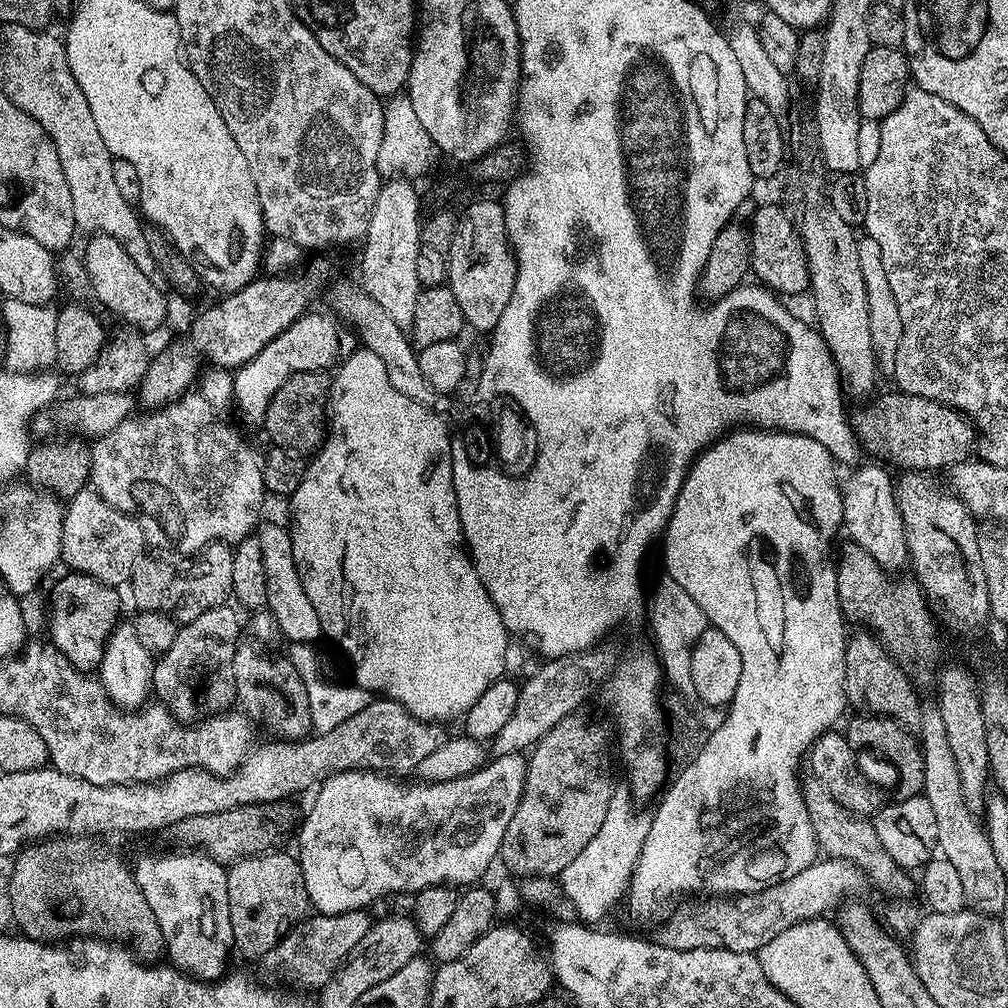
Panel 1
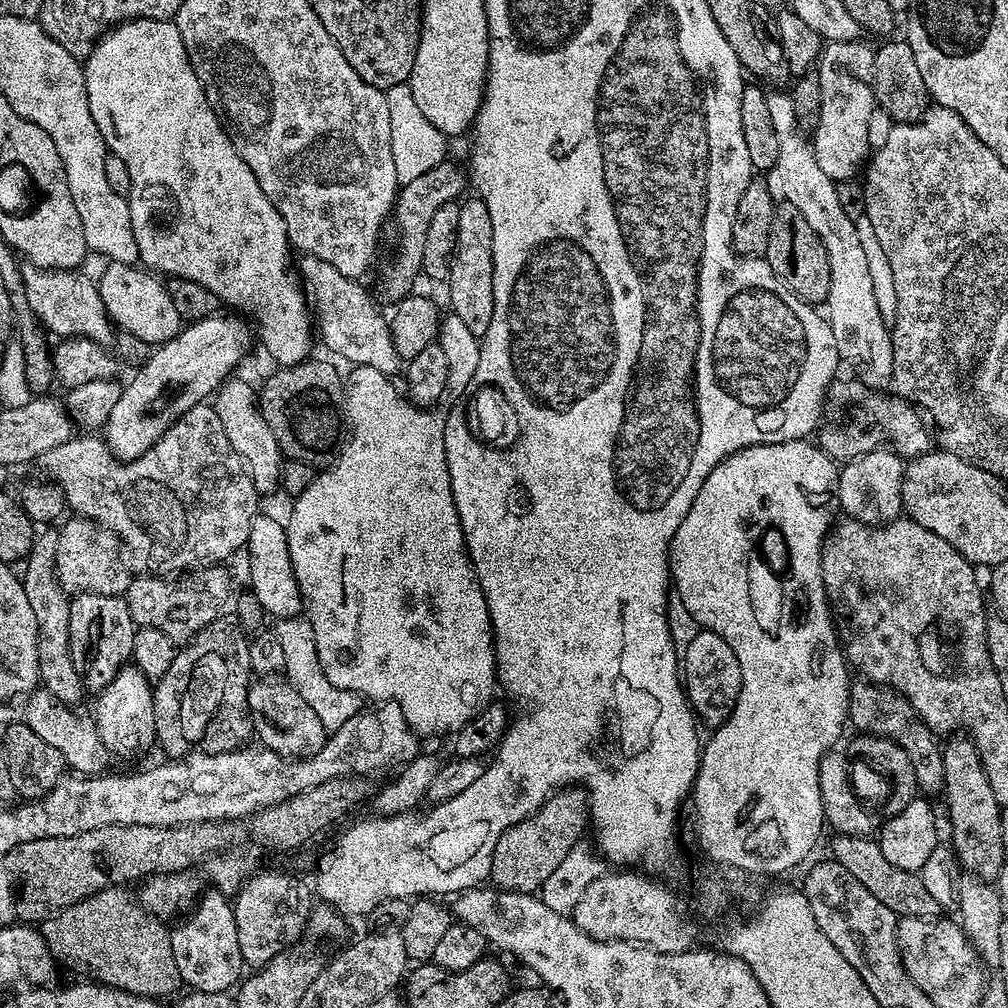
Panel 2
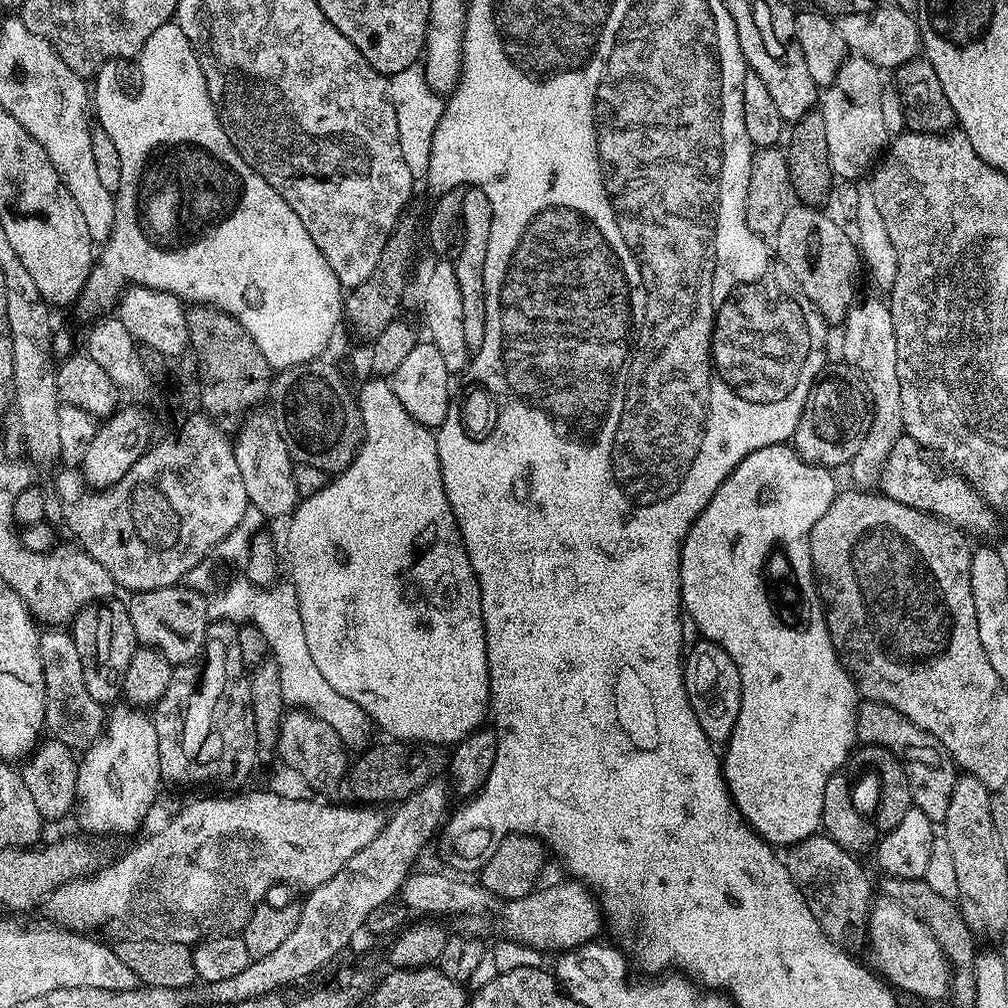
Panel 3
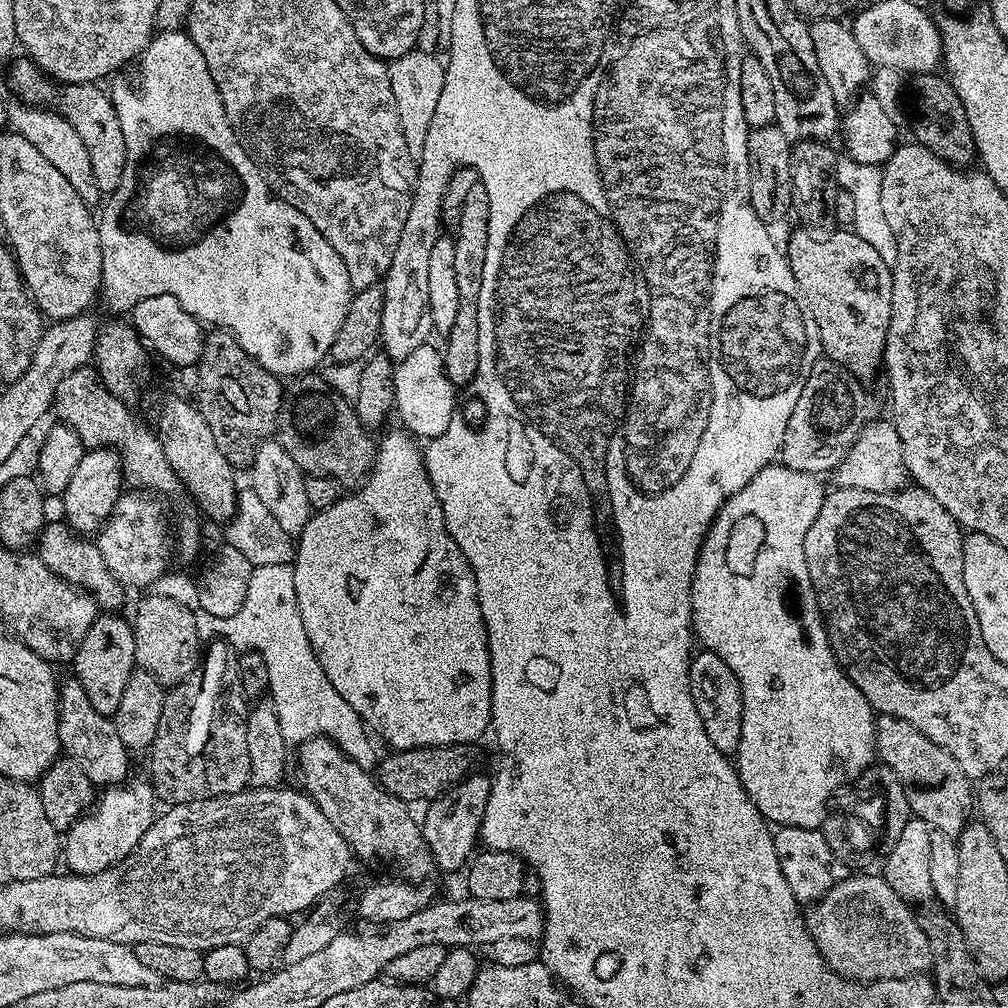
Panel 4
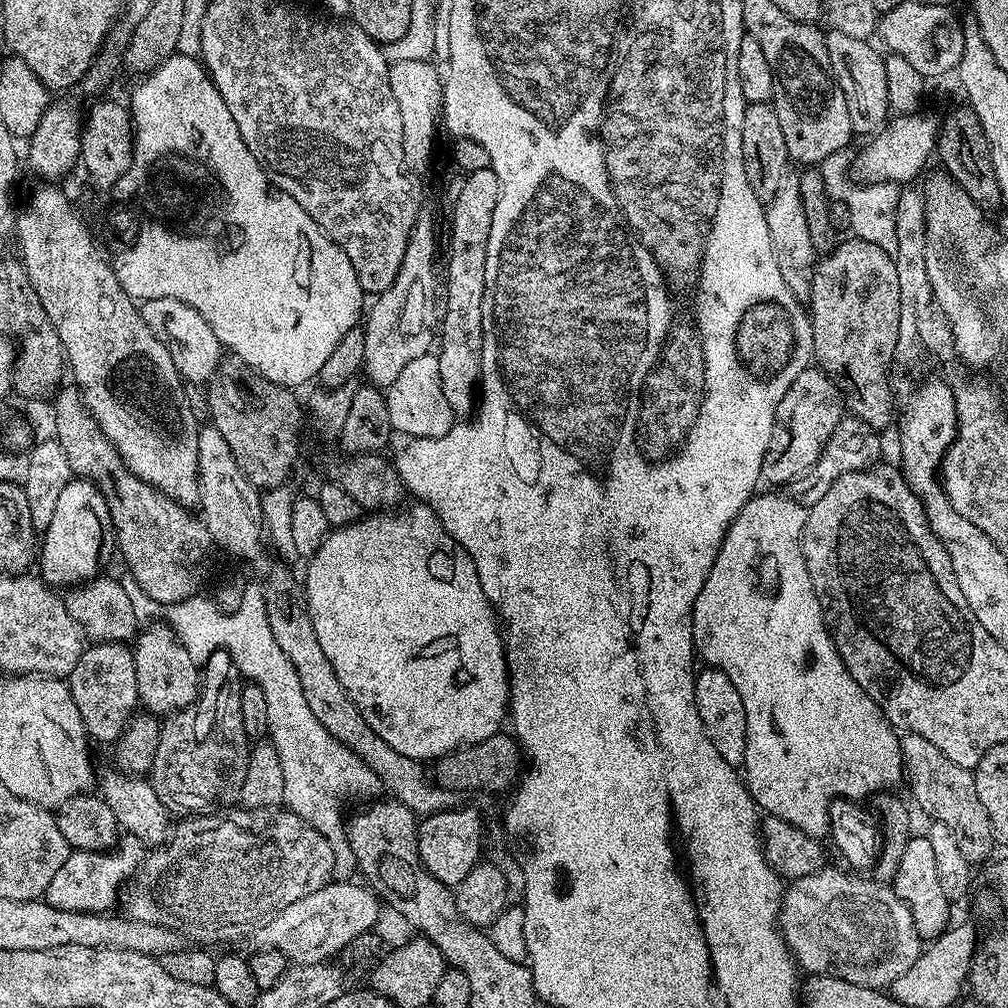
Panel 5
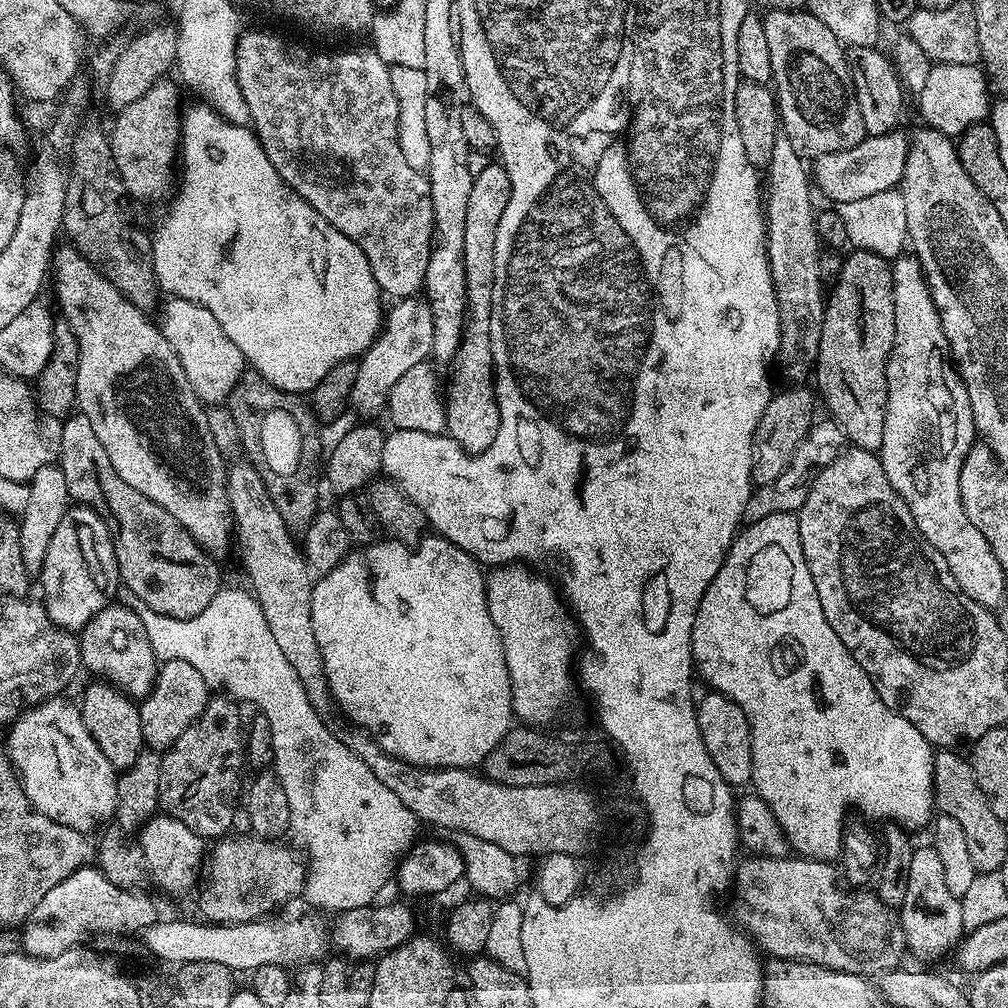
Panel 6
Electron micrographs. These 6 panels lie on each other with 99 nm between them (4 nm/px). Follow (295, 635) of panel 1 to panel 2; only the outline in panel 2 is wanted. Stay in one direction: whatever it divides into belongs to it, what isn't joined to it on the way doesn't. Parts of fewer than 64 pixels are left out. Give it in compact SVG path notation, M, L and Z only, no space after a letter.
M257 514L254 522L250 522L250 538L246 545L248 552L248 576L252 579L250 591L262 602L265 613L269 617L283 618L298 616L302 612L300 587L294 578L294 566L290 562L290 546L288 545L288 529L272 516Z

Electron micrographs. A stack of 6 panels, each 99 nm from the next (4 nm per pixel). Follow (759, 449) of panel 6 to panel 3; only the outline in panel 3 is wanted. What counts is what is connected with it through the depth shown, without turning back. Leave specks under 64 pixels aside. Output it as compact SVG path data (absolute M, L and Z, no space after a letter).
M843 362L837 364L837 368L829 367L813 384L794 437L794 447L803 460L829 470L836 470L839 464L844 466L852 461L854 454L858 454L858 446L862 446L862 438L866 438L872 421L872 396L860 380L860 374L853 372Z

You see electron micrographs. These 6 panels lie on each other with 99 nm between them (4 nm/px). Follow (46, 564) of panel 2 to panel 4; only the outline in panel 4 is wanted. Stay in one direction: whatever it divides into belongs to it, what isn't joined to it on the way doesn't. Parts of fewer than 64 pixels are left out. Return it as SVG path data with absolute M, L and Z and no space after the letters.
M74 676L61 681L57 691L58 736L63 753L86 773L86 778L101 780L101 785L115 786L129 779L128 756L130 749L118 738L115 723L109 717L98 714L90 698L86 698L86 690L77 682Z

